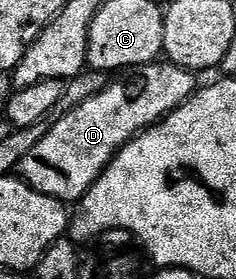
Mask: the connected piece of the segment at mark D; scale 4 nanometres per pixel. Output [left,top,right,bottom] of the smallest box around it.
[19,63,197,203]

